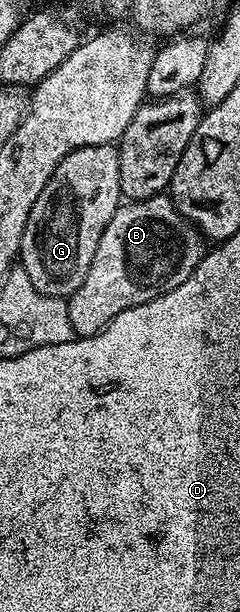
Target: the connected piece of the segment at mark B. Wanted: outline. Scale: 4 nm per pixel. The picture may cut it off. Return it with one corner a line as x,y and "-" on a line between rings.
161,195
145,201
128,201
121,204
116,214
106,223
106,231
102,231
102,239
98,239
98,251
94,251
94,259
90,259
90,271
86,271
86,279
82,279
82,287
67,298
70,327
76,337
89,337
102,331
114,319
114,315
122,315
122,311
130,311
130,307
138,307
142,303
150,303
150,299
158,299
158,295
166,295
166,291
174,291
178,283
186,283
198,267
198,263
206,252
206,241
199,229
185,221
183,215
176,210
171,196

